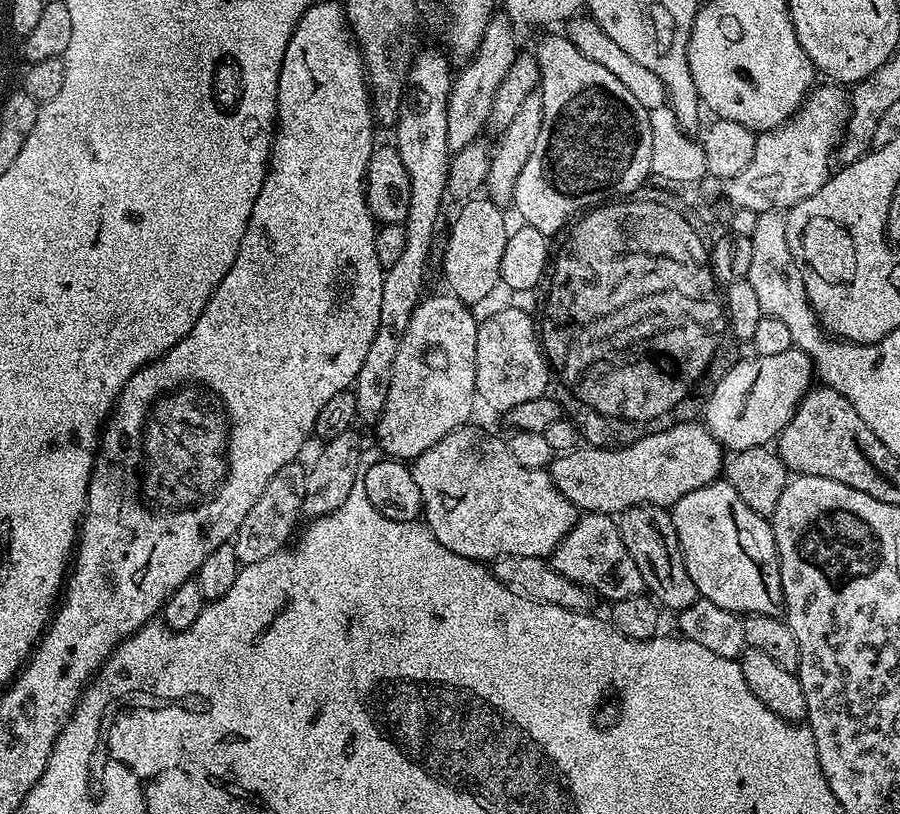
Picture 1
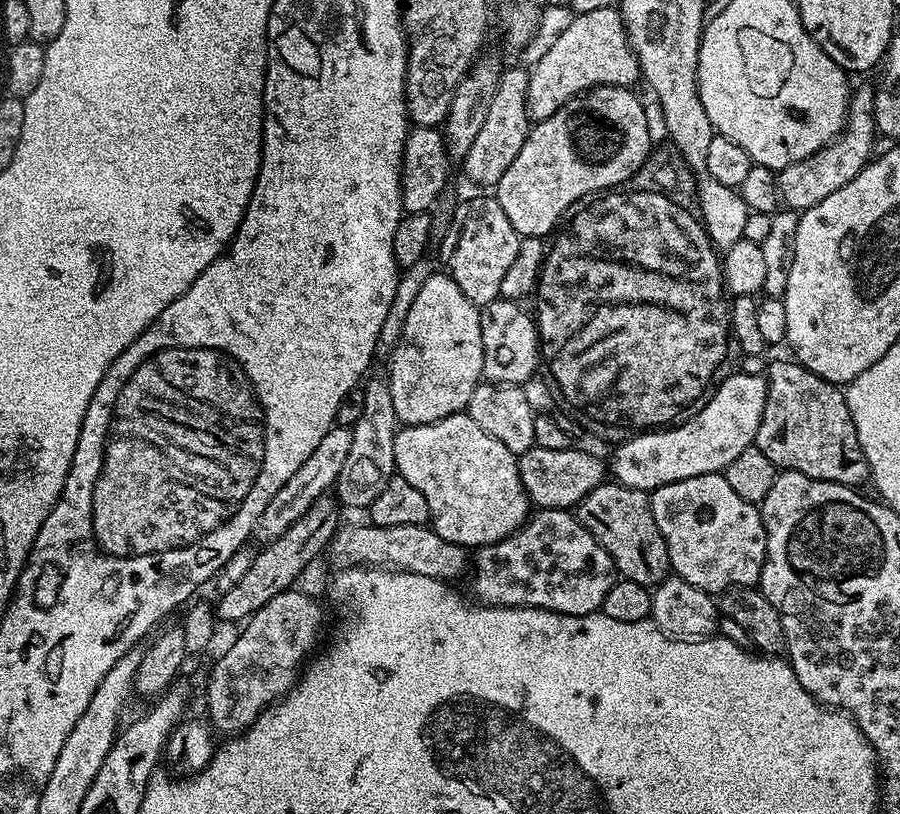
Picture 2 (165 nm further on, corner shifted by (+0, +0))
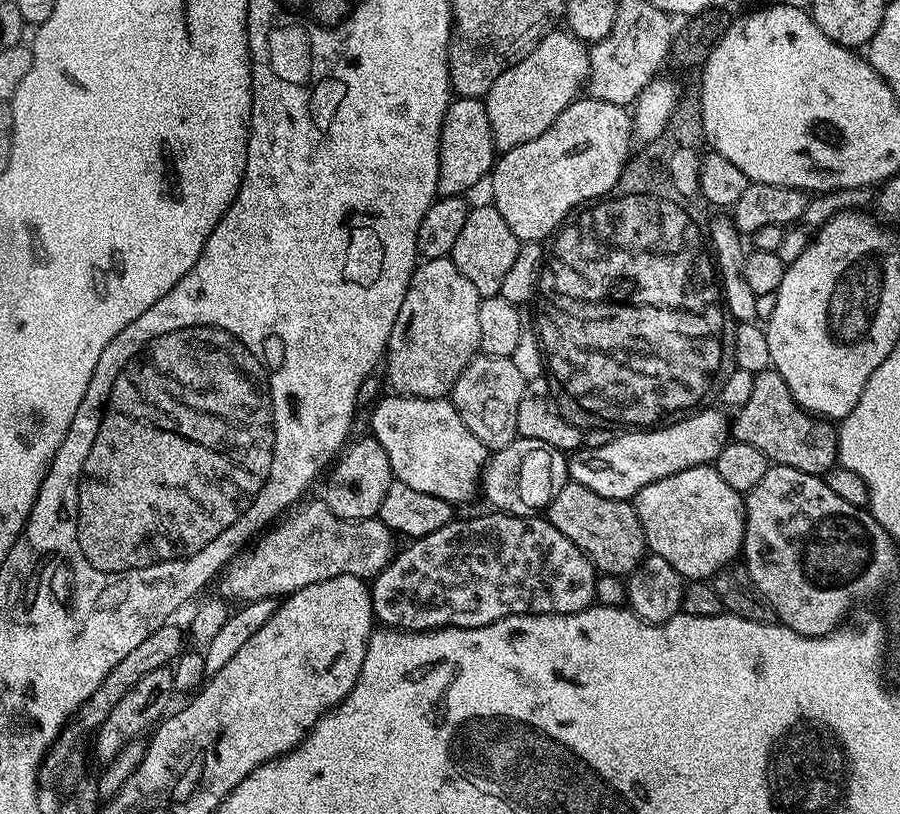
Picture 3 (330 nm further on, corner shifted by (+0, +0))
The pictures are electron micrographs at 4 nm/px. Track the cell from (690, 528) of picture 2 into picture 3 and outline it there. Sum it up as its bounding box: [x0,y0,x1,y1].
[634,464,744,581]

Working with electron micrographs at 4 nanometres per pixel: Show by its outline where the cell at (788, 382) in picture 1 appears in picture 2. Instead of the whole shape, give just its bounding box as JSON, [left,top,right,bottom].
[610,371,768,494]

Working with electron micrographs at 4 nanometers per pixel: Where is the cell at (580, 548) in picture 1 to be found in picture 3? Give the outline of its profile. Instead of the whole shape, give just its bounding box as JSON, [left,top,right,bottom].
[370,511,598,632]

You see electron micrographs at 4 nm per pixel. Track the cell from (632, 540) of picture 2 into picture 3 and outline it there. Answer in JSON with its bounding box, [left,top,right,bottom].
[546,482,646,577]

